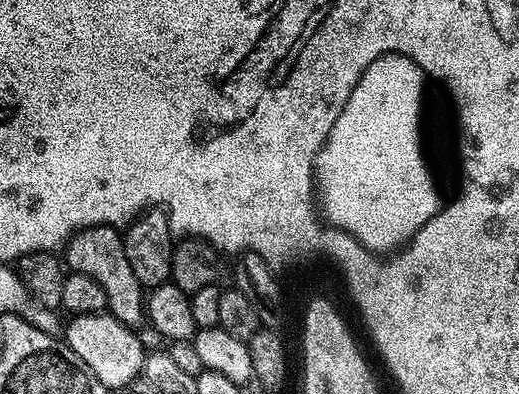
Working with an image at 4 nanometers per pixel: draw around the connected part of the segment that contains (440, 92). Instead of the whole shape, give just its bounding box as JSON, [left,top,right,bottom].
[306,46,468,272]

